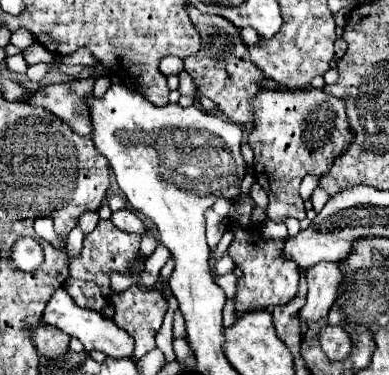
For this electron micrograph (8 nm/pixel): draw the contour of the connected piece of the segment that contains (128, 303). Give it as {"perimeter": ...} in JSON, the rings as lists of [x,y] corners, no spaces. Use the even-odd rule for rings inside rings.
{"perimeter":[[[137,285],[125,289],[119,295],[111,295],[115,309],[115,321],[135,339],[133,359],[141,359],[155,349],[155,333],[163,323],[167,301],[159,291],[143,293]]]}

